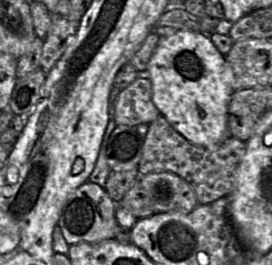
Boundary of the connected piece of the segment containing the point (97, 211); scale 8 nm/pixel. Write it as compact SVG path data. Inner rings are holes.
M86 181L68 196L62 208L58 226L70 246L80 242L96 244L115 239L115 210L116 203L110 198L106 190L95 183Z

